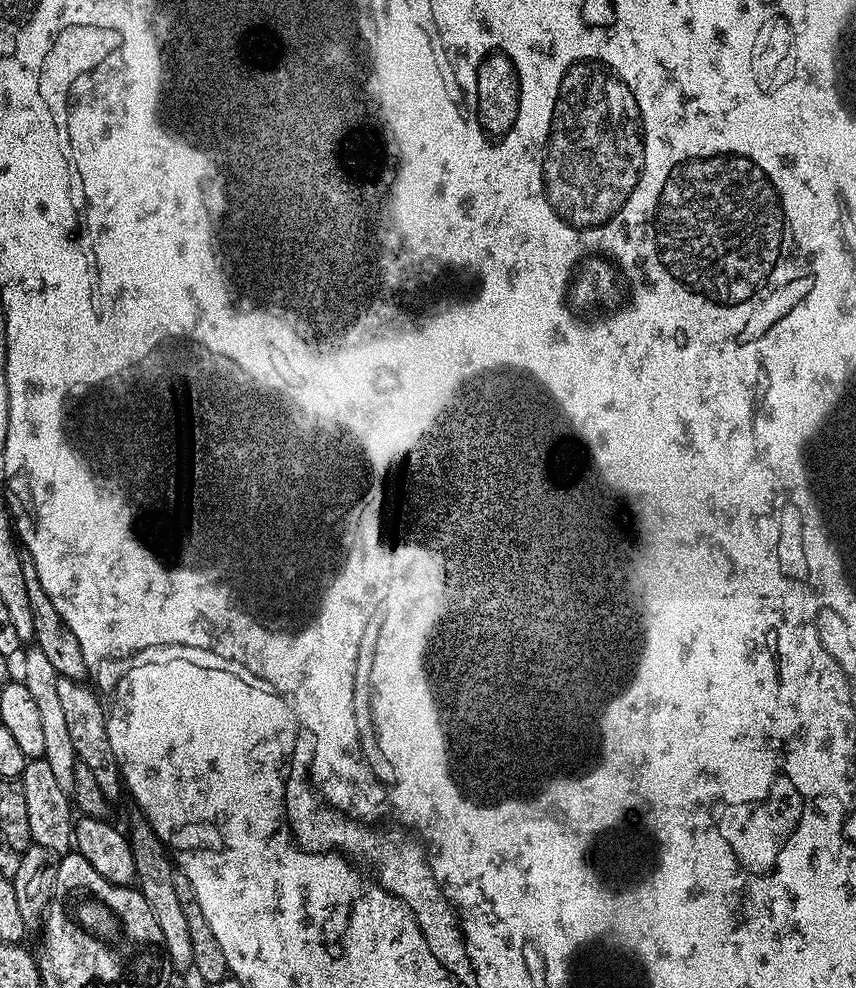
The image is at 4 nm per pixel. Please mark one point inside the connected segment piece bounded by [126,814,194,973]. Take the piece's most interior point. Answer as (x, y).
(154, 866)

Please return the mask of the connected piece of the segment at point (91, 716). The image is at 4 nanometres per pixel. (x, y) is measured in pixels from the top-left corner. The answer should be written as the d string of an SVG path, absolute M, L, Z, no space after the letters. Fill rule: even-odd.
M65 676L59 677L57 688L63 715L66 718L67 733L70 734L71 745L78 753L79 763L90 766L90 771L94 773L94 779L98 781L102 794L106 794L109 802L116 802L120 792L122 796L120 764L114 758L114 750L110 750L110 738L106 738L104 721L106 708L101 697L84 680L71 680Z

